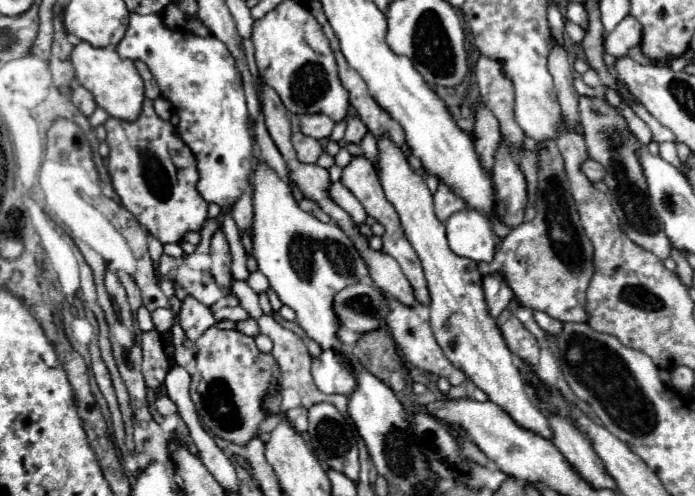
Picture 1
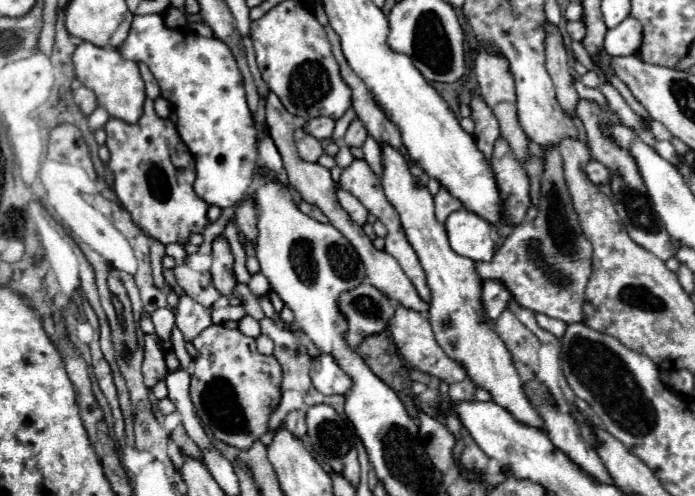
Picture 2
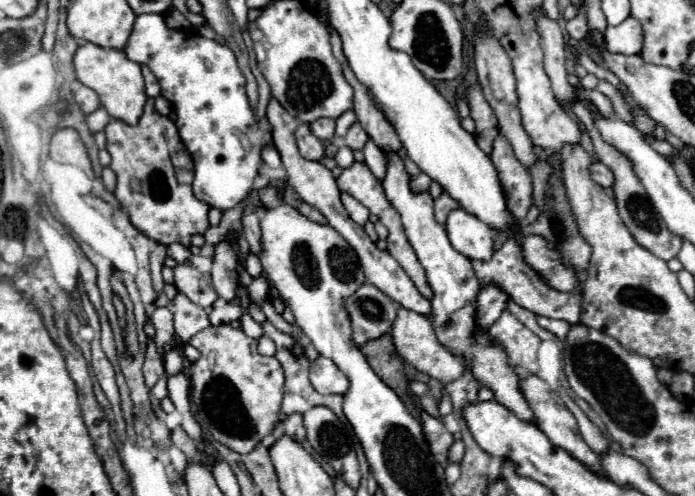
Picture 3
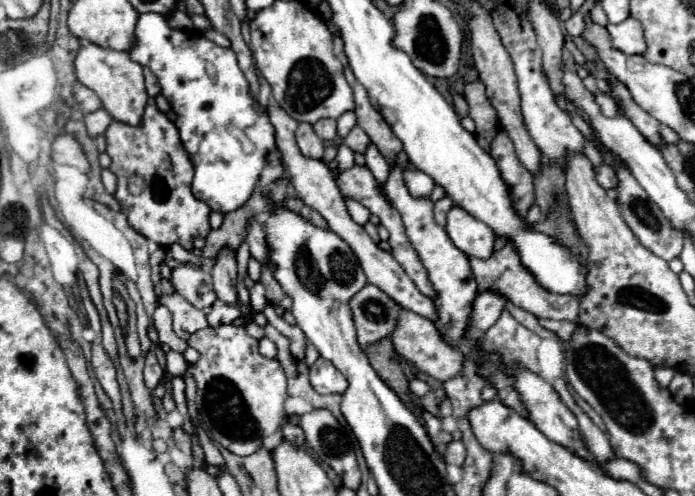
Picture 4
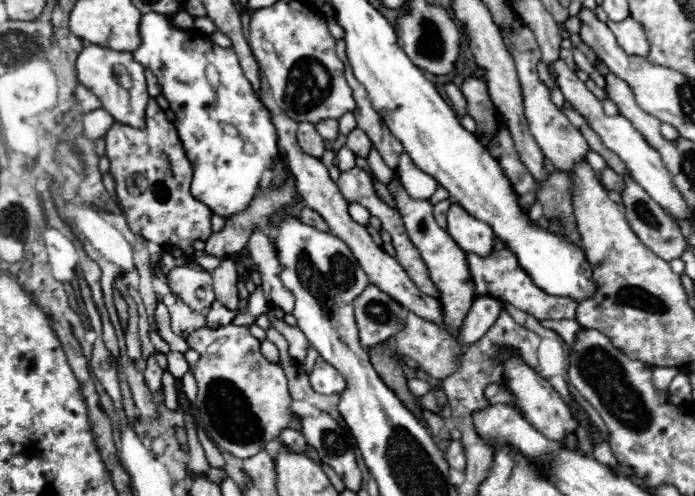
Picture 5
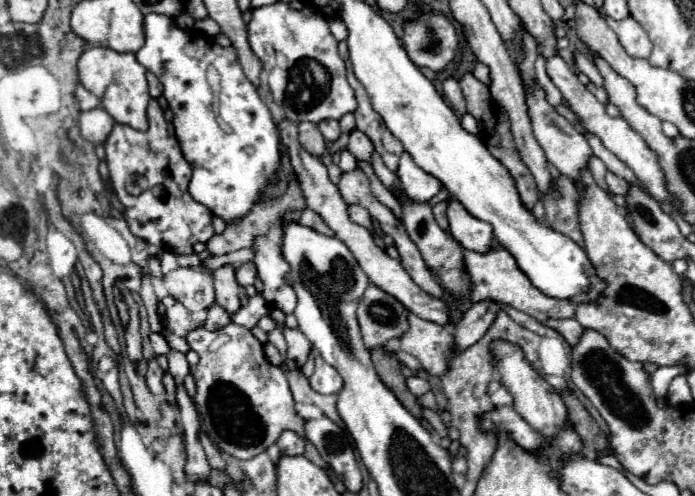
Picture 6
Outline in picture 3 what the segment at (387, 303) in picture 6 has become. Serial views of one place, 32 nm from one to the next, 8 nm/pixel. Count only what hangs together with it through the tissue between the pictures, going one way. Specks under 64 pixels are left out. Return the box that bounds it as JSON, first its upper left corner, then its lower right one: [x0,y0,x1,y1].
[346,282,400,346]

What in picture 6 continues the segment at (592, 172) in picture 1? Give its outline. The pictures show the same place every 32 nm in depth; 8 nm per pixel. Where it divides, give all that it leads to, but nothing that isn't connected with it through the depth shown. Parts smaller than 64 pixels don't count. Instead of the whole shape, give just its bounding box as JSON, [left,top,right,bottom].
[606,172,630,196]

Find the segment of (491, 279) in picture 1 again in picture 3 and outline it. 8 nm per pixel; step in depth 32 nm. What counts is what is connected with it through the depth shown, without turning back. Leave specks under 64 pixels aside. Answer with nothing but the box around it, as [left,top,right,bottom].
[476,286,508,330]

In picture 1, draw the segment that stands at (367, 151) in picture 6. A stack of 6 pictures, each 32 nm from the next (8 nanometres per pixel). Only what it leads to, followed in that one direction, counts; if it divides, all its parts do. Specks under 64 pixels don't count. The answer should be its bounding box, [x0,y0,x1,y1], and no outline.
[344,118,366,144]

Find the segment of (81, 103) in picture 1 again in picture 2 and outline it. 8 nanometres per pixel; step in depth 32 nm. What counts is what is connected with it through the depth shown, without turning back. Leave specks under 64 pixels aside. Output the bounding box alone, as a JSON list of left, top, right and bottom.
[74,86,98,116]

